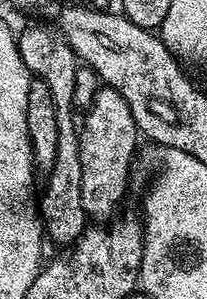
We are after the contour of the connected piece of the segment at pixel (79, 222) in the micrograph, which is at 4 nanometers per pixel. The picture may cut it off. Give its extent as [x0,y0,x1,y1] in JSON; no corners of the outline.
[17,24,89,248]

